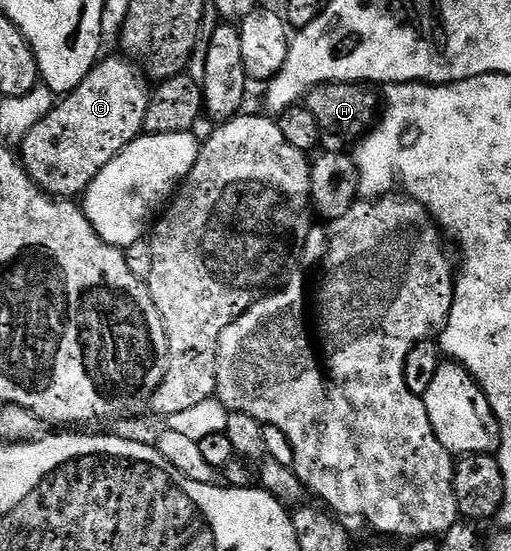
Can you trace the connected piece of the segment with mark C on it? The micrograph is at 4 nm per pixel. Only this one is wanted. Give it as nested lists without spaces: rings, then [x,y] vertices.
[[[106,58],[97,61],[75,90],[63,95],[19,143],[24,173],[49,196],[68,200],[83,195],[100,169],[144,130],[149,87],[144,87],[129,61]]]

